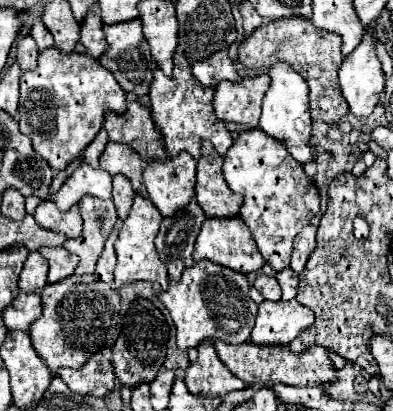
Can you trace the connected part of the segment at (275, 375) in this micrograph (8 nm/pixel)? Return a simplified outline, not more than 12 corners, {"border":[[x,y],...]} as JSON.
{"border":[[214,340],[244,382],[318,386],[336,380],[326,350],[312,344],[256,348]]}

